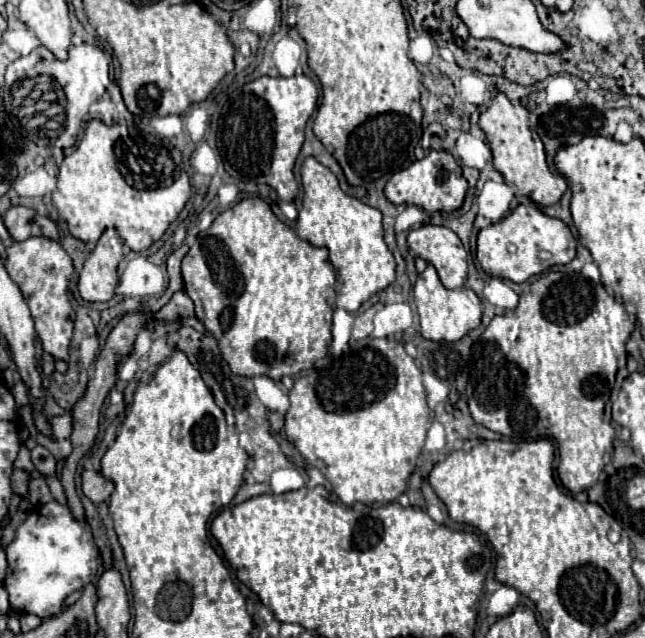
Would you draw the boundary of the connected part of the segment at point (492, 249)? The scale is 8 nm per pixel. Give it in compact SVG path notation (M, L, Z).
M517 206L501 222L479 232L477 260L485 274L521 284L553 266L571 262L575 258L575 246L577 242L565 222L543 214L537 206Z

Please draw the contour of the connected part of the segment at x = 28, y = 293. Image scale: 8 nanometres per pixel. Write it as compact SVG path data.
M37 236L37 238L27 238L23 242L13 242L7 248L5 268L11 280L21 288L29 304L29 310L35 322L35 332L39 340L43 342L43 350L51 354L55 360L67 362L69 344L73 336L73 320L75 320L75 312L67 296L67 284L73 274L71 256L63 250L63 246L57 240Z

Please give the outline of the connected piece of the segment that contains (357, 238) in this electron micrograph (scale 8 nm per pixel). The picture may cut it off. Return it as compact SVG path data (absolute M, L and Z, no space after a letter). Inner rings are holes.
M307 158L303 162L301 182L305 196L295 222L297 236L313 246L329 250L329 260L337 270L335 304L347 312L357 312L363 302L385 290L395 280L395 258L383 240L381 212L353 196L347 196L339 188L335 174L315 158Z

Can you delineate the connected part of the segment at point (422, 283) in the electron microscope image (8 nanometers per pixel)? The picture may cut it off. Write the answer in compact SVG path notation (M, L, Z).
M431 264L417 278L417 284L413 288L413 302L415 302L419 318L421 318L421 334L427 340L457 342L469 330L473 330L481 324L481 300L479 300L479 296L471 288L447 290L441 284L437 270Z

